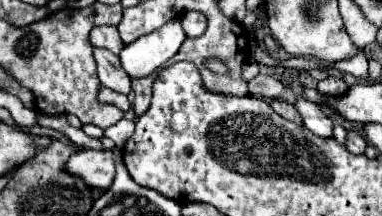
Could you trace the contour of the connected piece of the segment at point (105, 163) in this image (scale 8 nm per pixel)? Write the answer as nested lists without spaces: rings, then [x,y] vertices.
[[[75,151],[65,163],[65,171],[83,179],[91,189],[109,189],[115,177],[115,161],[111,151]]]

